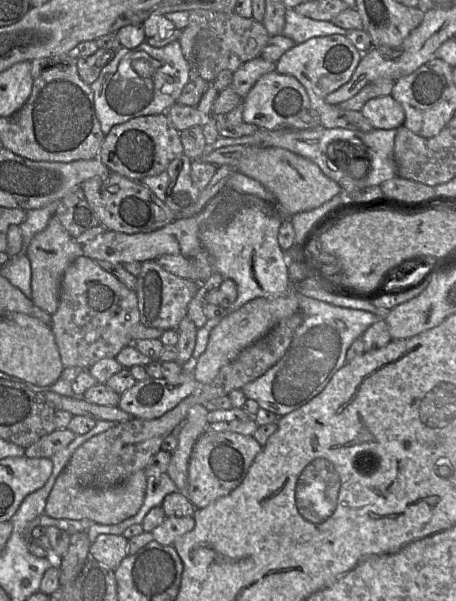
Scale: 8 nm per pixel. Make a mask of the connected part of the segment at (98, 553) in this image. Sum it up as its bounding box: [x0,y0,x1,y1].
[90,534,128,570]

